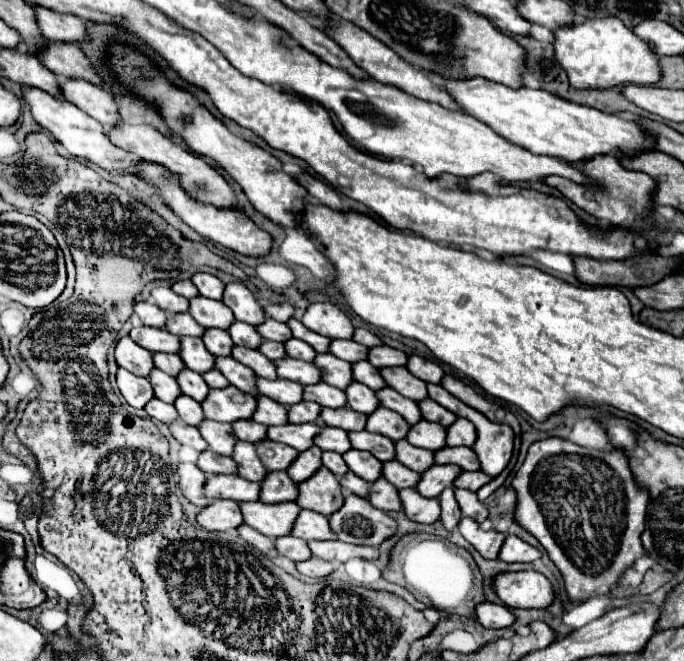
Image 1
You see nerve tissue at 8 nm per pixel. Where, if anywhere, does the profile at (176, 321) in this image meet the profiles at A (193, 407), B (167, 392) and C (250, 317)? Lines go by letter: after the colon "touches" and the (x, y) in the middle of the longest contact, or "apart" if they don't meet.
A: apart
B: apart
C: apart

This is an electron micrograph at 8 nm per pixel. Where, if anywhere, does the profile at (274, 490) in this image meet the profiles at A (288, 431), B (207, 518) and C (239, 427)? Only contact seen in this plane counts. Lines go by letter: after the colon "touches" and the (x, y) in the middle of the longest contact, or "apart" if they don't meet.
A: apart
B: apart
C: apart

